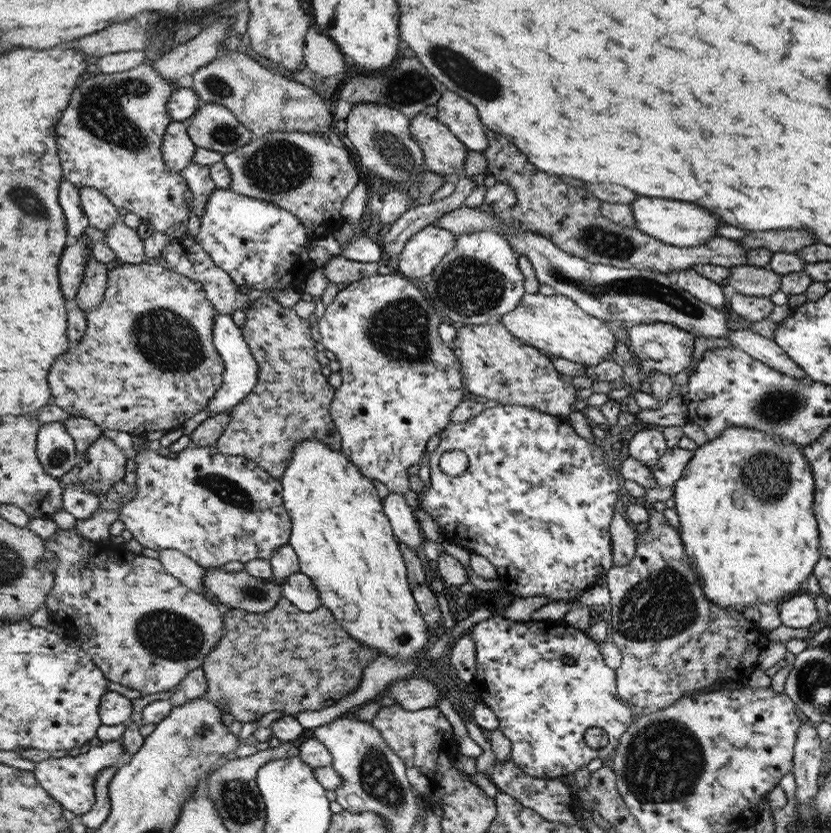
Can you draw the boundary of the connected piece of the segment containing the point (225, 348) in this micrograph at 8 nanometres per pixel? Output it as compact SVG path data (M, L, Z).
M218 313L213 324L213 340L217 351L225 361L224 382L209 401L207 411L210 415L231 410L256 387L258 380L258 362L254 361L248 343L244 340L241 328L232 320L232 315Z

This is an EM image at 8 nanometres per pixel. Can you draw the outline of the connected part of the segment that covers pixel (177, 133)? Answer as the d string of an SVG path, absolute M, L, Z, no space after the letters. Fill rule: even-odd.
M189 119L182 122L170 121L161 144L165 168L169 172L182 172L192 163L197 146L187 133Z

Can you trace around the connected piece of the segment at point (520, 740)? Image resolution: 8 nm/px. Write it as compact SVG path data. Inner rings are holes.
M492 615L475 624L468 635L476 645L477 671L470 683L478 690L479 700L491 707L499 718L499 729L511 742L511 760L526 775L556 779L574 774L594 758L607 759L612 750L617 750L621 736L635 718L617 692L617 671L604 663L596 642L584 631L572 627L564 619L542 621L532 618L528 622L518 622ZM592 726L606 731L609 738L606 747L591 749L586 745L584 733Z

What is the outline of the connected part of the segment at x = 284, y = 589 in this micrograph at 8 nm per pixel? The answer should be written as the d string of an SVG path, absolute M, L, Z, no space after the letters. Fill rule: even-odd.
M300 571L285 578L284 582L278 582L281 585L281 596L286 600L293 601L299 609L304 612L312 612L320 608L320 599L317 588L313 581Z

